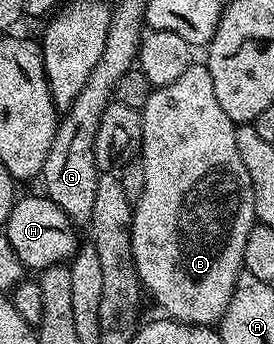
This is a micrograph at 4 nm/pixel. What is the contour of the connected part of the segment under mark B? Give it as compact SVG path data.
M193 62L185 73L165 88L153 88L148 101L142 109L142 146L139 159L144 161L146 170L146 190L142 190L142 198L135 201L132 209L132 253L134 266L140 279L143 291L152 295L152 300L161 308L165 317L180 320L184 324L219 325L220 319L226 314L226 306L230 306L230 298L236 289L236 280L240 277L244 266L246 238L250 238L250 230L257 223L254 214L254 190L250 186L250 174L246 174L246 166L242 166L242 158L238 158L238 142L236 141L237 125L218 106L218 98L214 95L214 78L210 78L207 63Z

